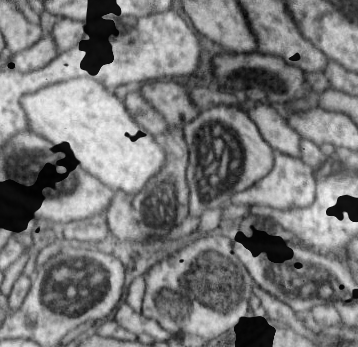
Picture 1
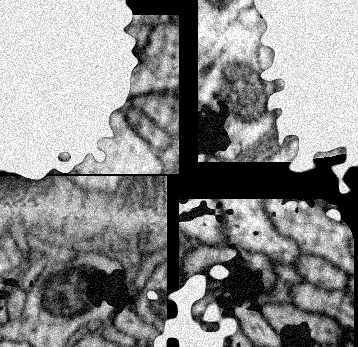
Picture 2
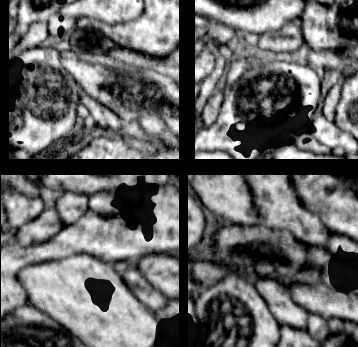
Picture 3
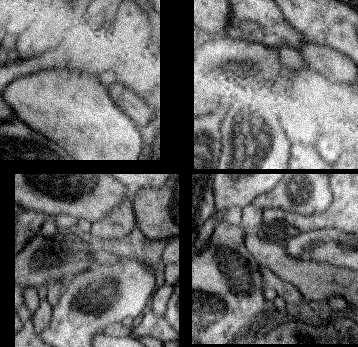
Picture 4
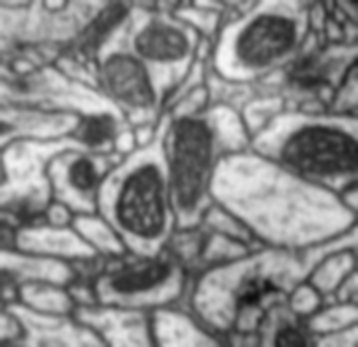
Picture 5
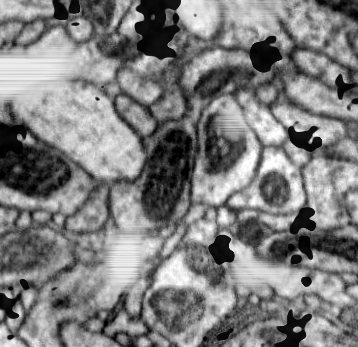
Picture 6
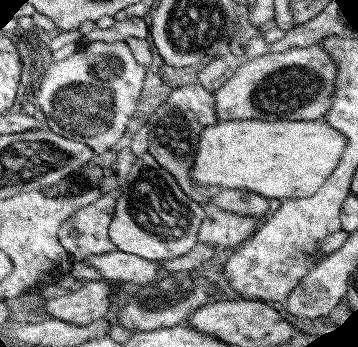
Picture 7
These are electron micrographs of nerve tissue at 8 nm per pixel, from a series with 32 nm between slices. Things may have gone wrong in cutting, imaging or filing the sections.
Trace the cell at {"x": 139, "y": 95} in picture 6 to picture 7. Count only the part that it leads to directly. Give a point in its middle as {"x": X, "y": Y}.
{"x": 223, "y": 229}

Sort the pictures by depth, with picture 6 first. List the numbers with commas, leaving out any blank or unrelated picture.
6, 4, 5, 2, 3, 1, 7

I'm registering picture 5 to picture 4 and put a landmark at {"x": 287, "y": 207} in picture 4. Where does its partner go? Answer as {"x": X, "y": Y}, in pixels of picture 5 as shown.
{"x": 91, "y": 155}

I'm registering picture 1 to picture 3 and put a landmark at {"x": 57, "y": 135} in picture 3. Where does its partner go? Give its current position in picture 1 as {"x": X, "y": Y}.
{"x": 227, "y": 323}

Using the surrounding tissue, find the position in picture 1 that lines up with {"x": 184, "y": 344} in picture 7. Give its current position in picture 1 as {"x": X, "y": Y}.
{"x": 279, "y": 35}

